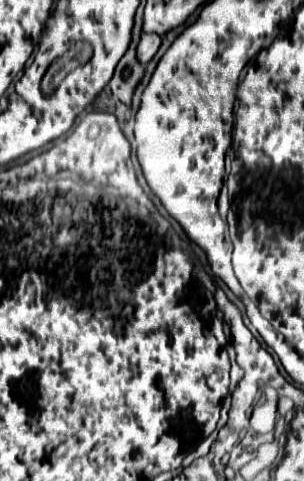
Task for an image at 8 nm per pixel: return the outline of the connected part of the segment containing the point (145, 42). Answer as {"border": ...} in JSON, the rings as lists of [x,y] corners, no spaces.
{"border":[[[144,33],[140,37],[140,43],[138,43],[138,49],[136,49],[136,57],[142,65],[146,65],[158,51],[160,47],[160,37],[156,37],[154,33]]]}

